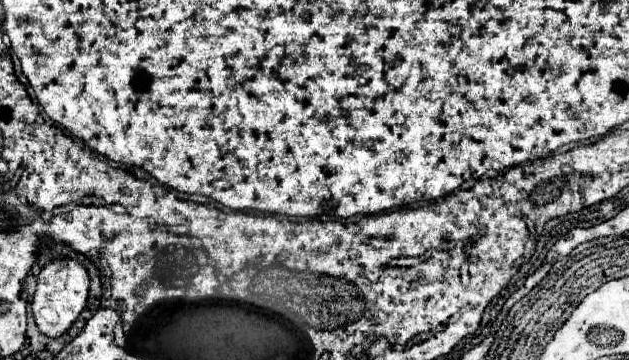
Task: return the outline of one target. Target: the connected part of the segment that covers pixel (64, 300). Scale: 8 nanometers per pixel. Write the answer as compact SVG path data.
M74 260L50 262L38 276L38 288L32 300L32 314L40 332L46 334L48 338L58 338L66 334L86 306L88 288L90 288L90 278L80 262Z

